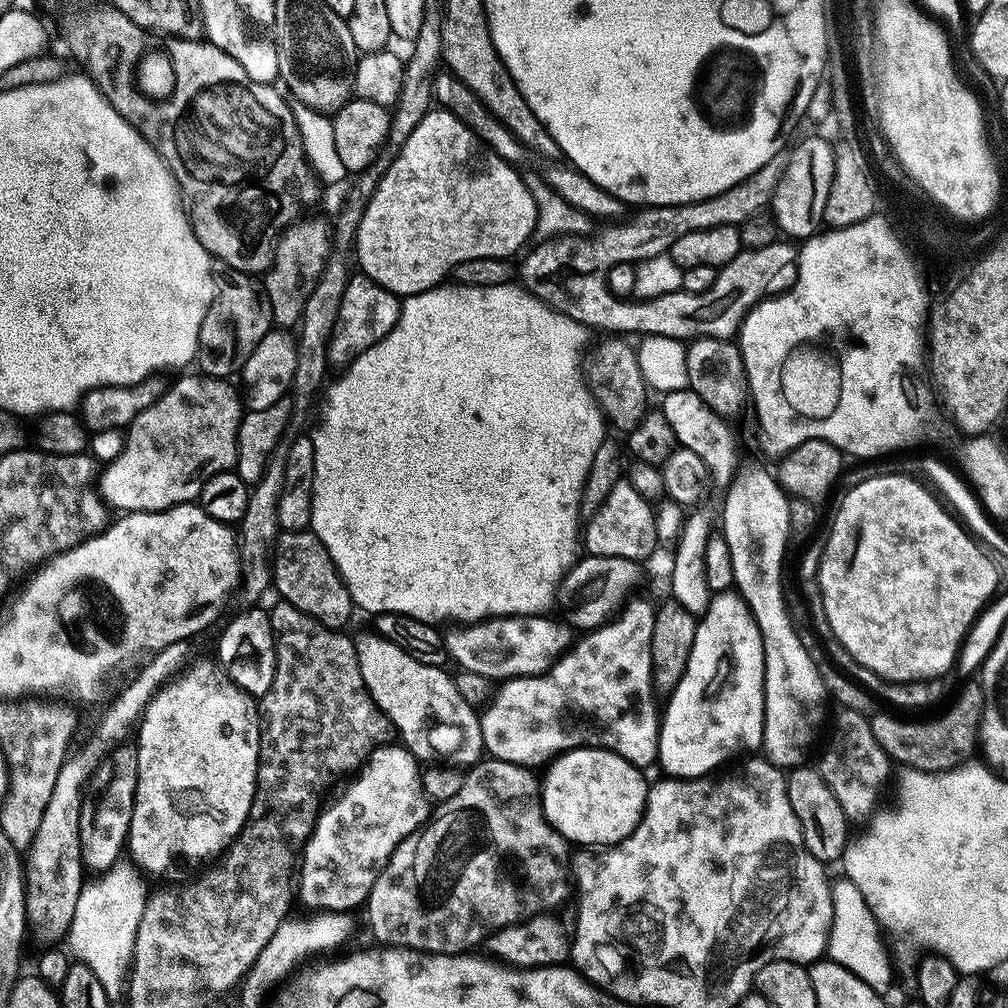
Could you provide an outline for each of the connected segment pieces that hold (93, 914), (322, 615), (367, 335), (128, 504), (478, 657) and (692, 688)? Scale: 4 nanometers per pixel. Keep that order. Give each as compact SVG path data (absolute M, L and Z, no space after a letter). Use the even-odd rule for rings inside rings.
M122 860L116 868L101 873L101 878L85 883L79 892L74 920L66 937L76 958L94 973L110 998L116 998L120 990L123 991L131 967L137 928L144 919L150 890L140 882L141 875L143 873L135 863Z
M311 530L289 532L281 531L280 557L276 560L272 572L276 575L276 588L283 599L291 601L296 608L315 616L328 627L340 630L345 626L348 615L354 611L352 596L340 573L336 571L334 562L326 550L326 546Z
M363 274L349 275L346 290L342 290L342 302L338 316L328 335L328 364L343 370L354 363L370 346L374 346L392 328L400 312L401 303L390 290L378 286L378 282Z
M211 374L195 375L184 376L177 384L169 383L165 392L128 425L122 454L110 461L98 480L98 490L109 505L124 508L122 510L127 513L161 512L175 504L195 501L204 485L205 474L235 469L236 439L242 415L241 393L237 385L235 388L231 384L231 379Z
M544 614L531 616L501 616L481 620L475 624L457 627L457 632L448 632L446 636L446 652L449 652L462 667L476 676L489 676L492 680L507 681L518 676L542 676L551 670L556 661L574 644L571 623L559 624L556 620L547 620Z
M729 590L717 592L711 597L707 611L698 620L696 633L694 634L694 646L690 650L690 662L686 666L684 676L678 682L678 686L667 697L668 713L663 713L660 726L660 755L659 767L664 767L669 777L682 778L693 775L707 775L723 760L731 758L735 752L744 752L747 748L759 749L764 742L764 639L756 625L756 619L752 616L752 609L739 591Z

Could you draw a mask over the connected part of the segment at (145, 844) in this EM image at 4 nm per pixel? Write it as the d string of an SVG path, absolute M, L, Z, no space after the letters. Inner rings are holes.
M219 663L213 668L196 668L196 672L191 672L188 680L169 679L164 684L168 692L162 687L149 701L147 708L143 714L143 721L139 725L138 740L140 738L140 756L135 757L136 768L138 770L138 778L136 780L136 798L134 801L133 812L131 814L131 826L129 828L128 850L131 850L133 861L142 867L145 871L158 872L169 864L170 858L174 853L184 854L192 858L200 858L210 854L217 855L232 843L234 838L244 827L251 809L252 799L255 796L256 771L259 768L259 758L257 756L258 737L261 735L262 720L258 715L258 704L251 700L238 685L235 684L233 677L226 671L220 676L225 669ZM172 688L188 688L188 692L172 692ZM244 732L244 752L250 756L248 764L244 760L236 760L236 755L240 752L240 744L236 741L236 736L242 735Z

